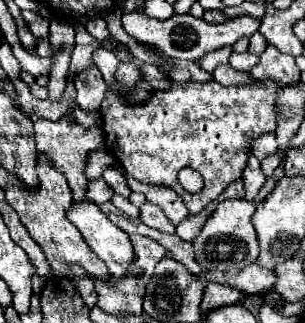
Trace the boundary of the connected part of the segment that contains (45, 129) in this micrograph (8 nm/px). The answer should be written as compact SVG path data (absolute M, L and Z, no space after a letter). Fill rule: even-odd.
M64 115L64 117L60 117L60 121L44 121L44 119L34 117L34 137L36 137L36 151L40 155L46 155L50 165L56 171L62 171L66 175L73 199L77 202L86 199L88 179L85 175L85 162L92 151L105 148L103 129L101 127L86 129L86 127L78 125L72 115Z

